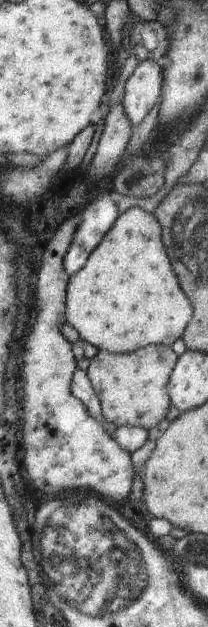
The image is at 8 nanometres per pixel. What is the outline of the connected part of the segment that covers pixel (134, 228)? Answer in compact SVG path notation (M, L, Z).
M134 206L120 213L111 231L91 253L84 267L70 275L67 284L67 322L78 332L80 339L94 345L98 351L123 354L149 345L171 346L185 330L192 317L192 303L182 293L172 271L162 243L162 226L154 213Z

